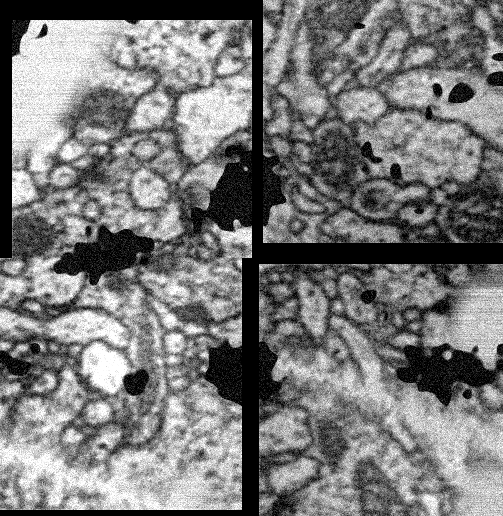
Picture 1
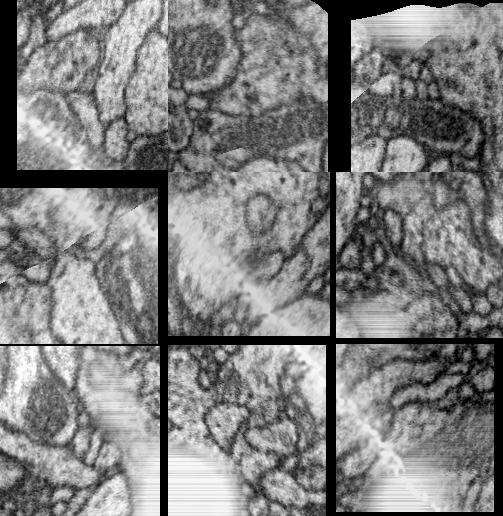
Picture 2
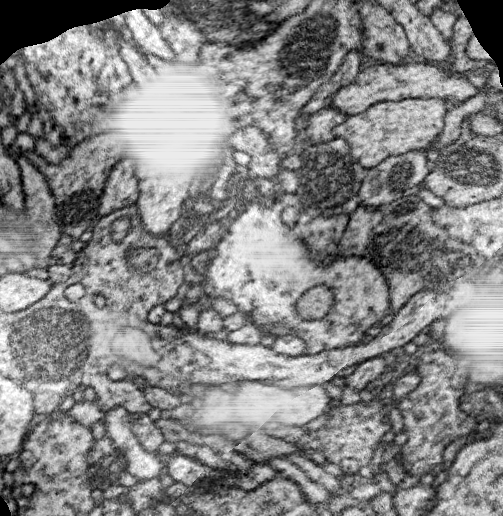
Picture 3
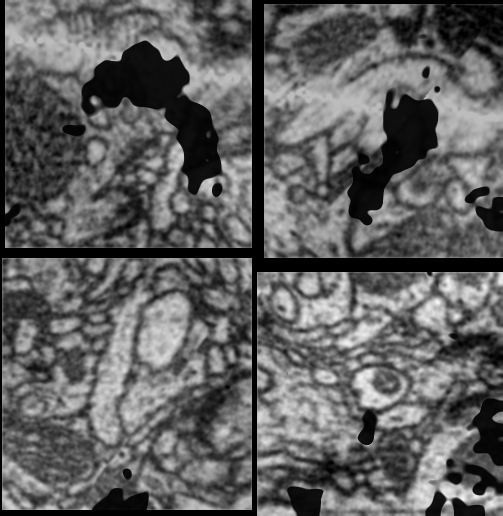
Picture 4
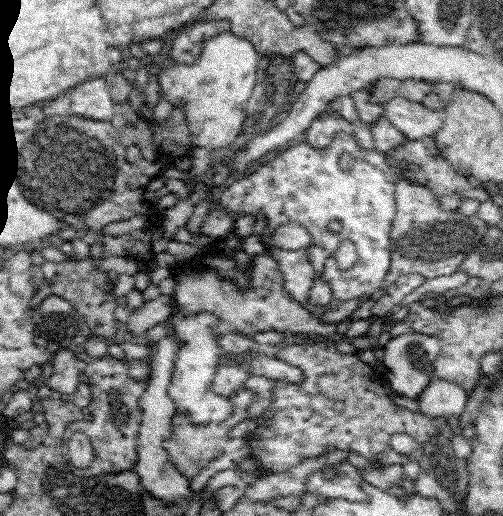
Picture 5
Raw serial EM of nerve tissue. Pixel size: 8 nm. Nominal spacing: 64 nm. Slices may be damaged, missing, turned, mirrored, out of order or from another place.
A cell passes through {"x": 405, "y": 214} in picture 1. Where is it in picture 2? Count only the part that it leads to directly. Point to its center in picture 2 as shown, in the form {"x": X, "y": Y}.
{"x": 197, "y": 102}

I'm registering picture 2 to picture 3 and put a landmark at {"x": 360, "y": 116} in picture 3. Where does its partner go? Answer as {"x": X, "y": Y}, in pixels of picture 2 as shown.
{"x": 127, "y": 111}

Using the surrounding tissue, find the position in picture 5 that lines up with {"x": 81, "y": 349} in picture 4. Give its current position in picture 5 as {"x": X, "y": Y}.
{"x": 121, "y": 383}

